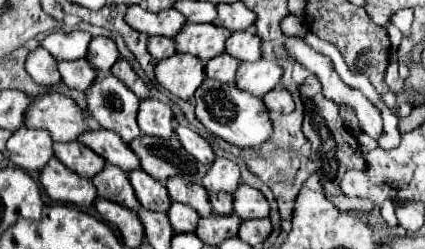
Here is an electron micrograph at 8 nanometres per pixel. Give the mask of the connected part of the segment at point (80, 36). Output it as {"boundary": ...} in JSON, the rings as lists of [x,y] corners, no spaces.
{"boundary":[[[55,31],[41,41],[41,47],[47,49],[57,61],[61,61],[61,59],[73,61],[73,59],[85,57],[89,39],[91,39],[91,35],[85,31],[71,31],[71,33]]]}

